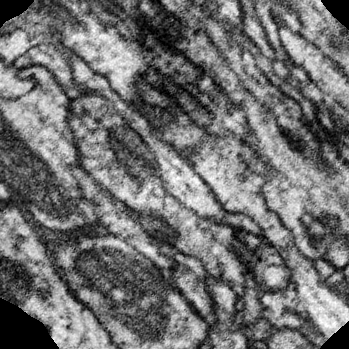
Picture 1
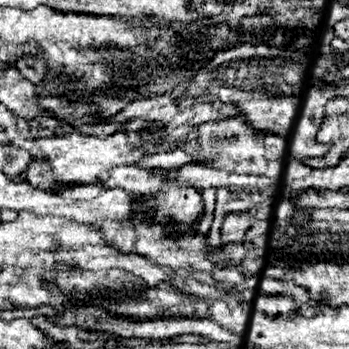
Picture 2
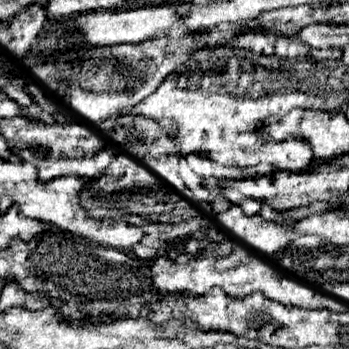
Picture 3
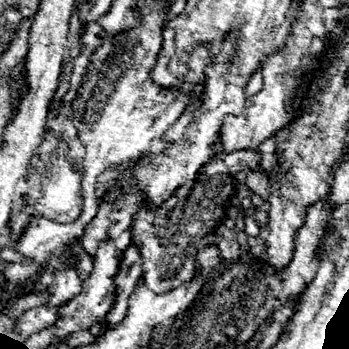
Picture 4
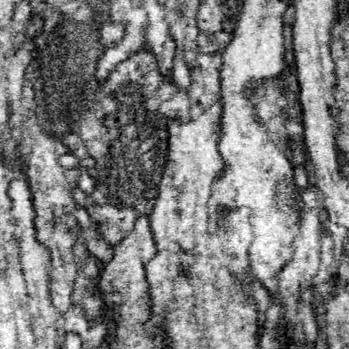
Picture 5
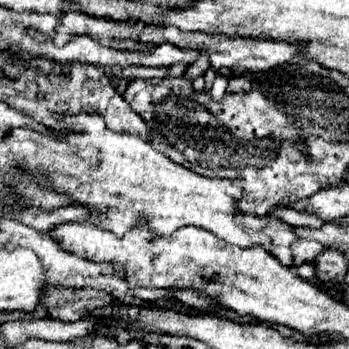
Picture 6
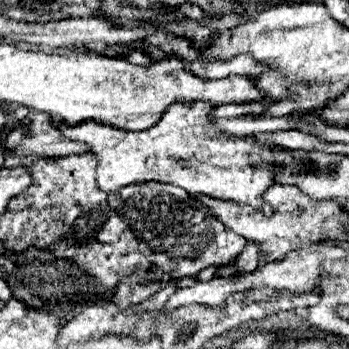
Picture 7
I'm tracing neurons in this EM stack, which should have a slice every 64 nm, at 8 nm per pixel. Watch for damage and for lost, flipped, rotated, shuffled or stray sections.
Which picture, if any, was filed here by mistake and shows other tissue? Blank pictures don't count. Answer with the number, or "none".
none

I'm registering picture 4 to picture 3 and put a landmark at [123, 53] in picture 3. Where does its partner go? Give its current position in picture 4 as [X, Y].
[38, 157]

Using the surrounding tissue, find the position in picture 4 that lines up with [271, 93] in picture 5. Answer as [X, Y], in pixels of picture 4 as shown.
[50, 194]

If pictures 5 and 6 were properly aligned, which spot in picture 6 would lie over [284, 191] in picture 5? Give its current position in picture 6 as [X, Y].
[126, 273]

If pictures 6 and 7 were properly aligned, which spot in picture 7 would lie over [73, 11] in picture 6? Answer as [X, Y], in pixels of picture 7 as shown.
[311, 310]

